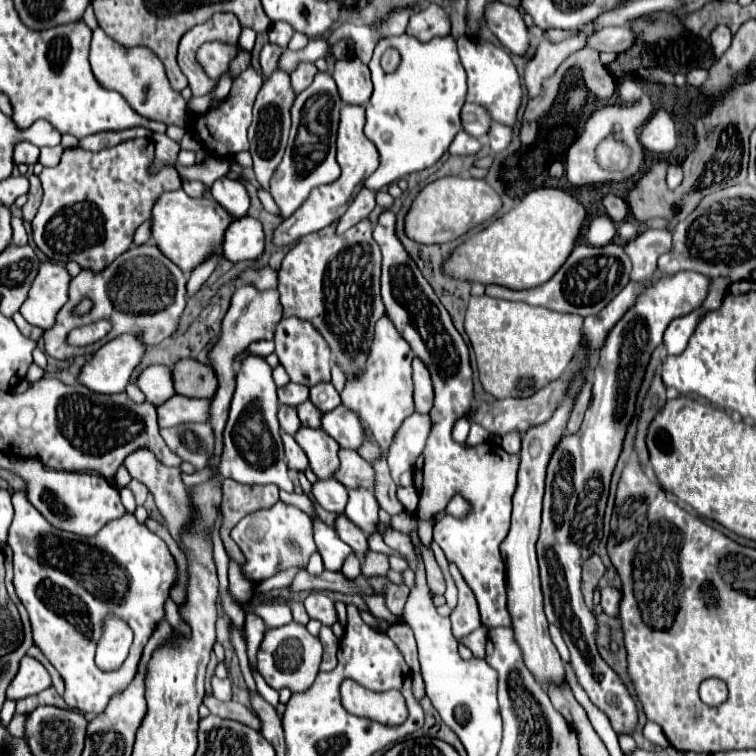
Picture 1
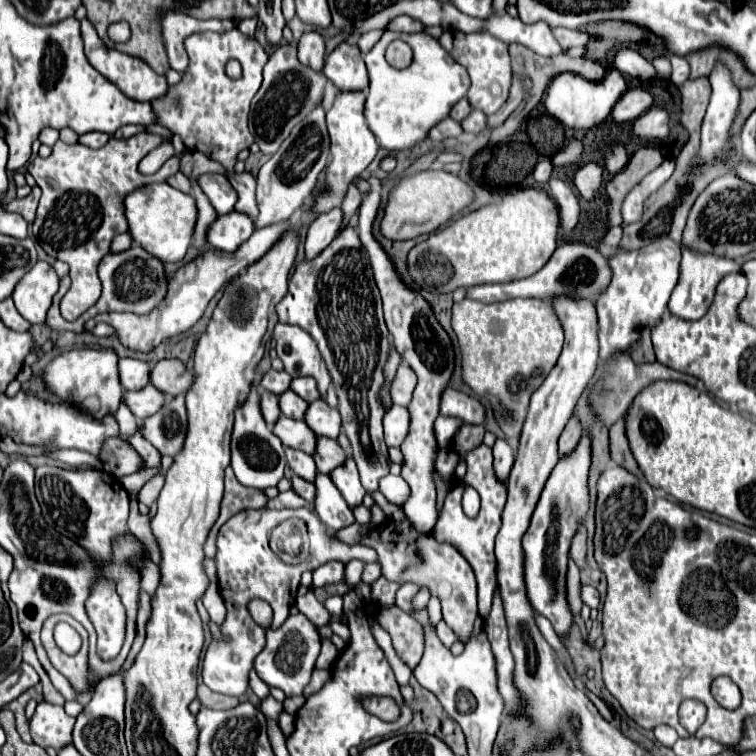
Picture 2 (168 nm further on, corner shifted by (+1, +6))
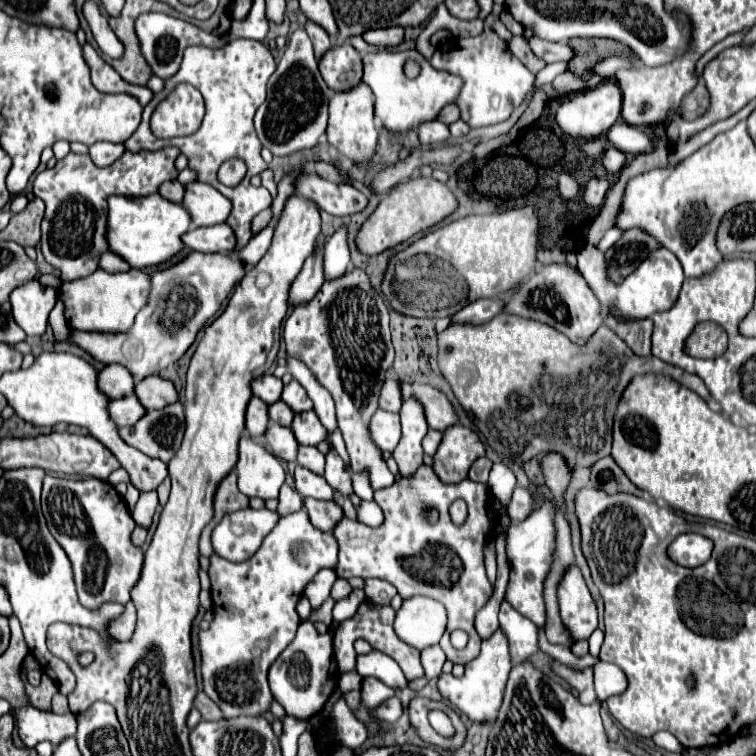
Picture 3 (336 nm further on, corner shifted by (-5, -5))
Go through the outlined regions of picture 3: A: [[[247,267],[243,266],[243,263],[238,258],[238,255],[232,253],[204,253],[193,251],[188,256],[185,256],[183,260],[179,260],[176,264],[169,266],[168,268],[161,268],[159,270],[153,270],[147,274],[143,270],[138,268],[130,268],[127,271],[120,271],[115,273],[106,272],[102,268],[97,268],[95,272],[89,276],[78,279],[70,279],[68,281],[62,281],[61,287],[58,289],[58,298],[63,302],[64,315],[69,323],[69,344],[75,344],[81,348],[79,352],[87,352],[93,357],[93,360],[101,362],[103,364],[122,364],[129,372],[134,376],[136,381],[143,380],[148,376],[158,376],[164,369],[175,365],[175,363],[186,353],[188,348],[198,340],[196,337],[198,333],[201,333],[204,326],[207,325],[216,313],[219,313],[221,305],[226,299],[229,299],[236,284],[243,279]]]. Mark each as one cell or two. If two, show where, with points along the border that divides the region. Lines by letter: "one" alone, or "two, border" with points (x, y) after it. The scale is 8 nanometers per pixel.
A: two, border (148, 274), (149, 290), (146, 301), (127, 331), (114, 333), (70, 328)

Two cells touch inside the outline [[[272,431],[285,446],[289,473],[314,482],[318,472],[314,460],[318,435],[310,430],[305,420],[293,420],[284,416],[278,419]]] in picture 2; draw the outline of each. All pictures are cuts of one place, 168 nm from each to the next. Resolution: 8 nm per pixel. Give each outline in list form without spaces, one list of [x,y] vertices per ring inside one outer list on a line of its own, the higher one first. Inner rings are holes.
[[[282,416],[272,431],[281,439],[286,448],[292,448],[311,456],[317,452],[318,435],[310,430],[305,420],[293,420]]]
[[[286,447],[285,452],[289,473],[295,474],[307,481],[314,482],[318,472],[314,456]]]

